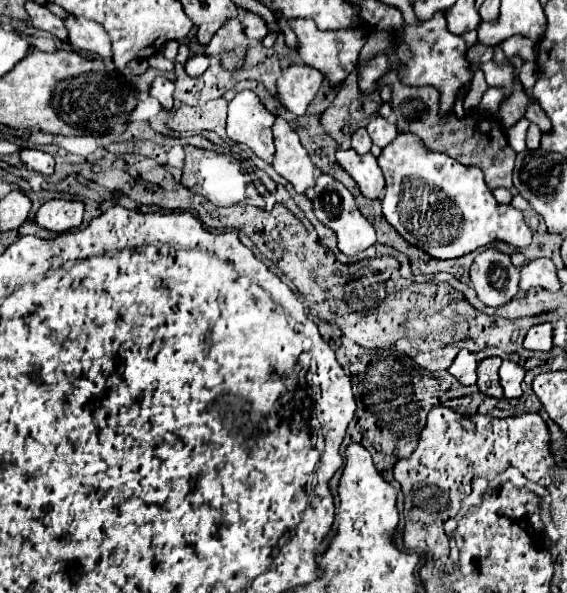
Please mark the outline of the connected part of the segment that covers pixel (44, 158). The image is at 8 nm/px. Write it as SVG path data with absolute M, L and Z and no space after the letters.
M22 148L18 154L20 154L20 160L24 162L26 168L36 170L40 174L52 174L54 172L54 158L48 152L40 152L34 148Z

